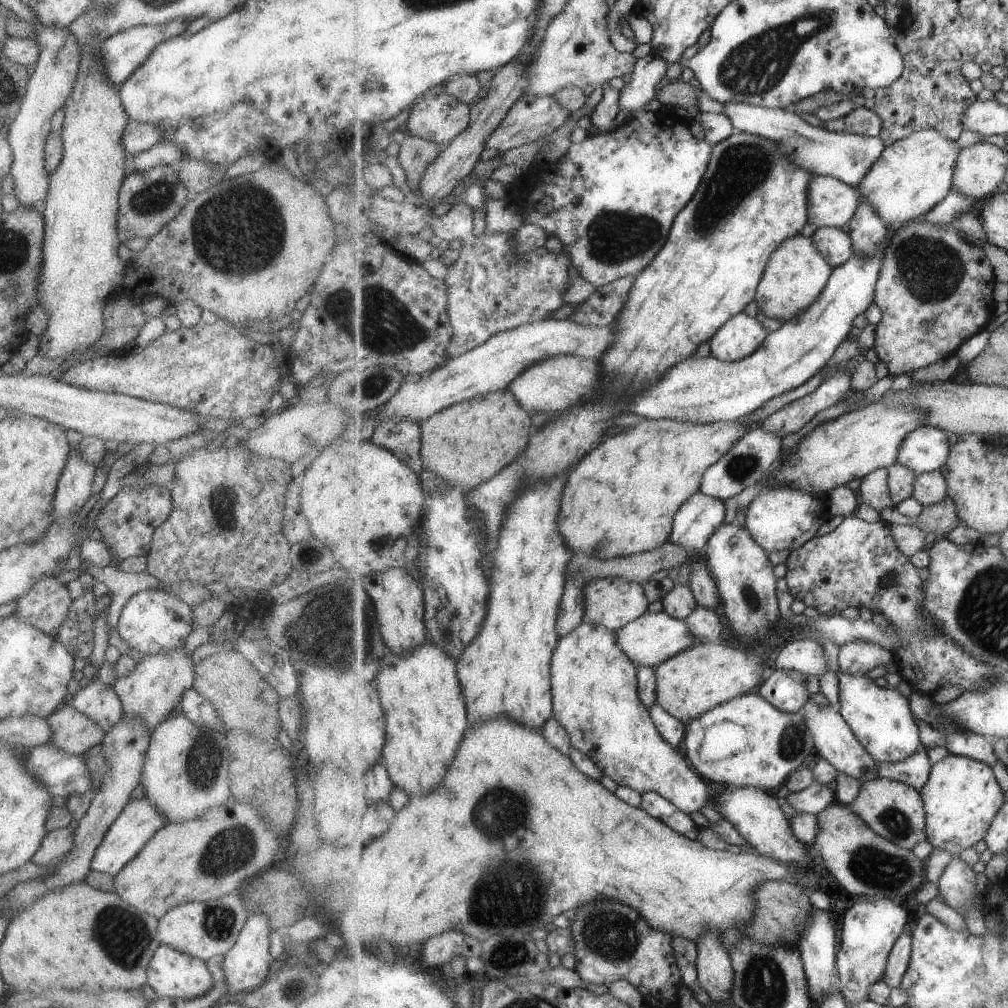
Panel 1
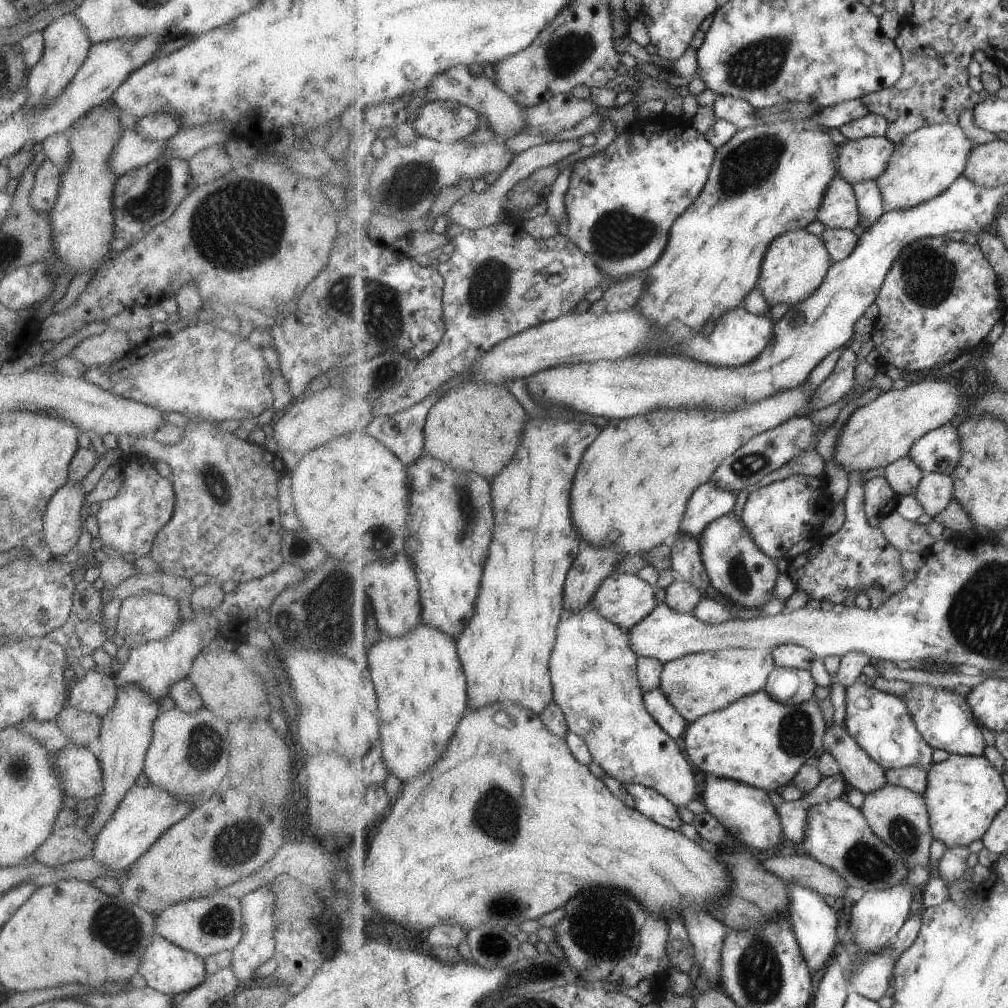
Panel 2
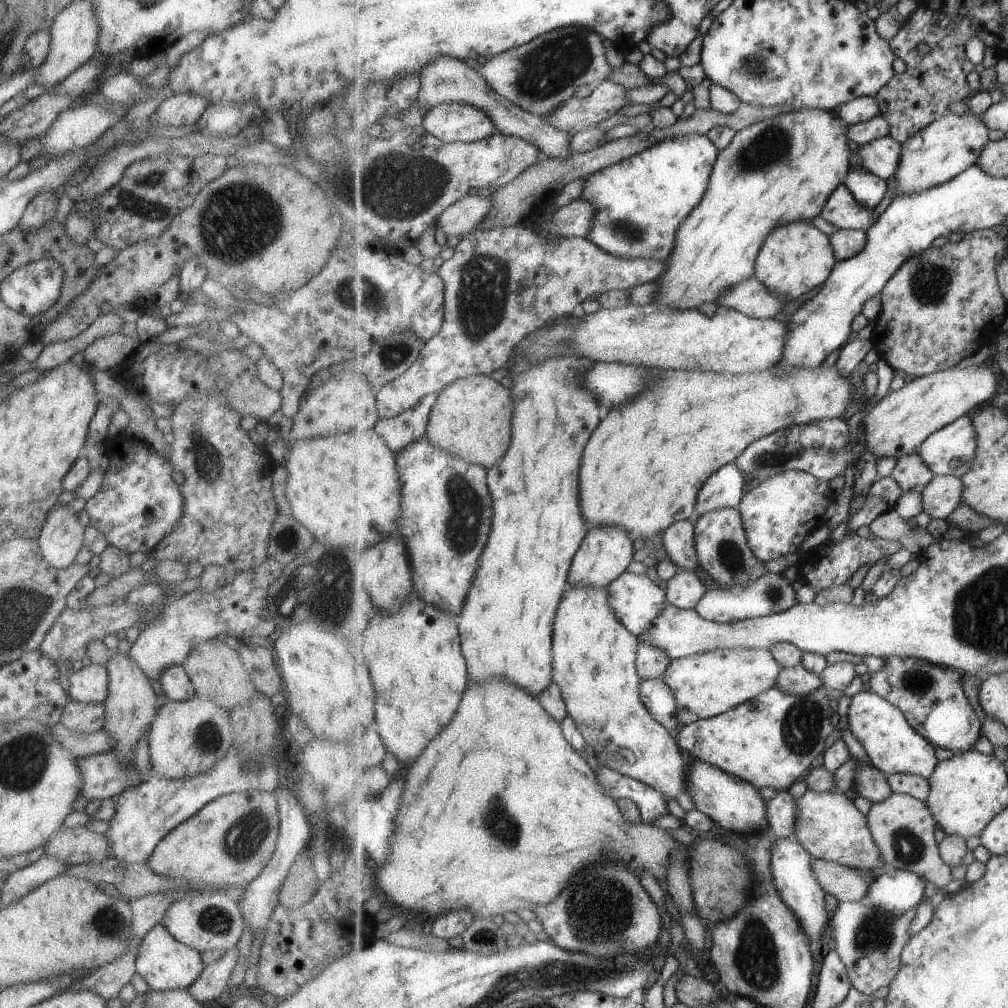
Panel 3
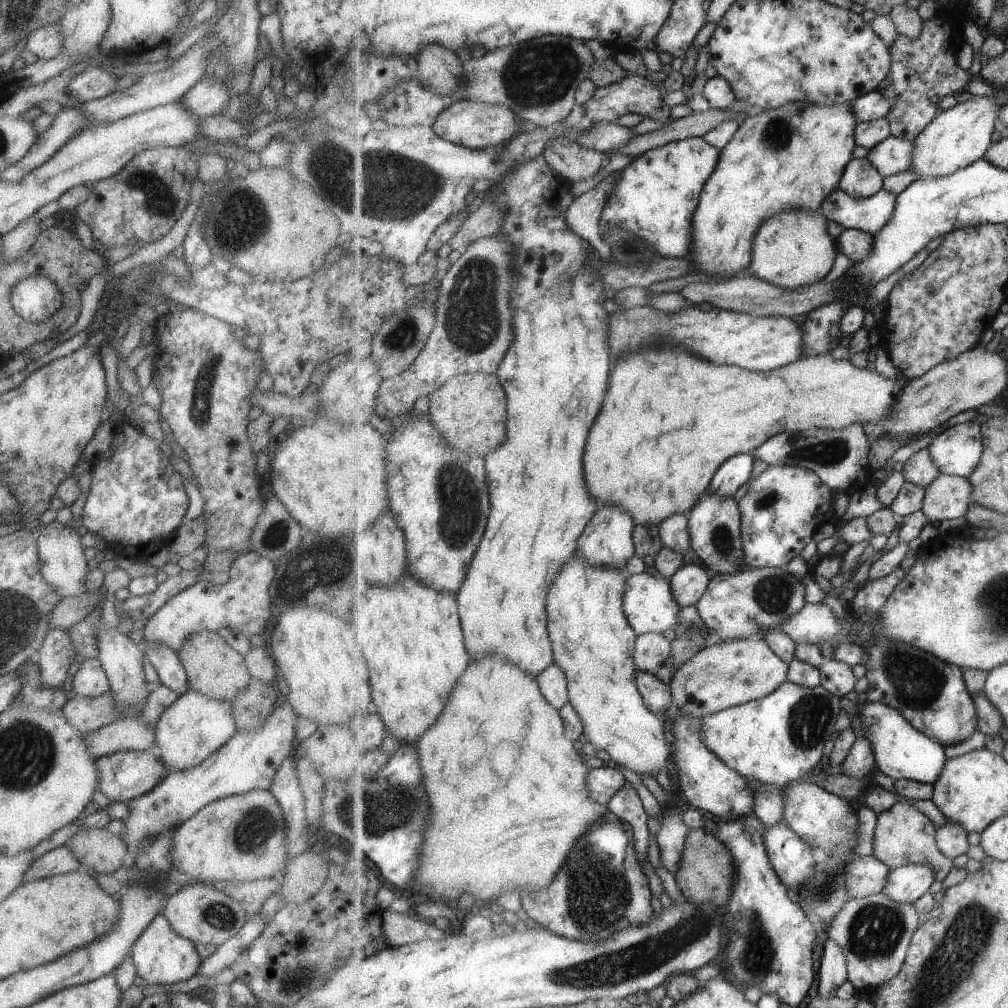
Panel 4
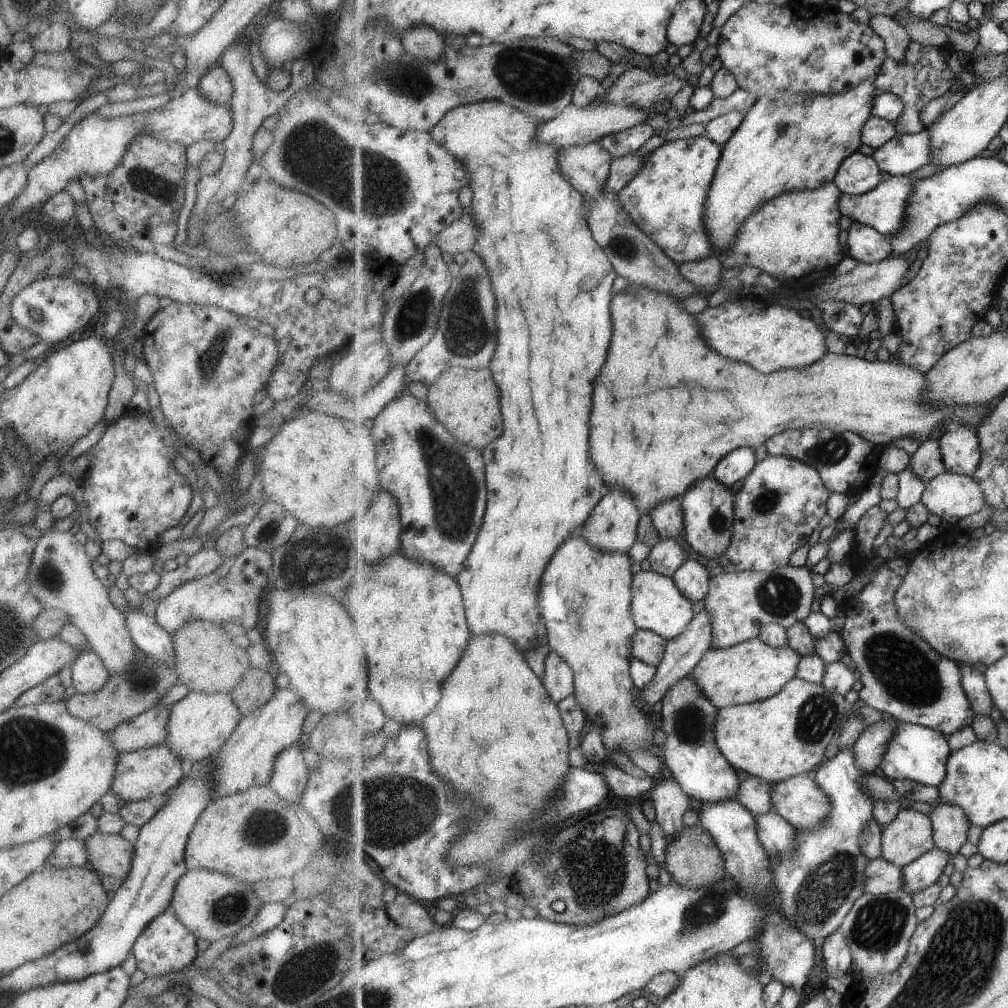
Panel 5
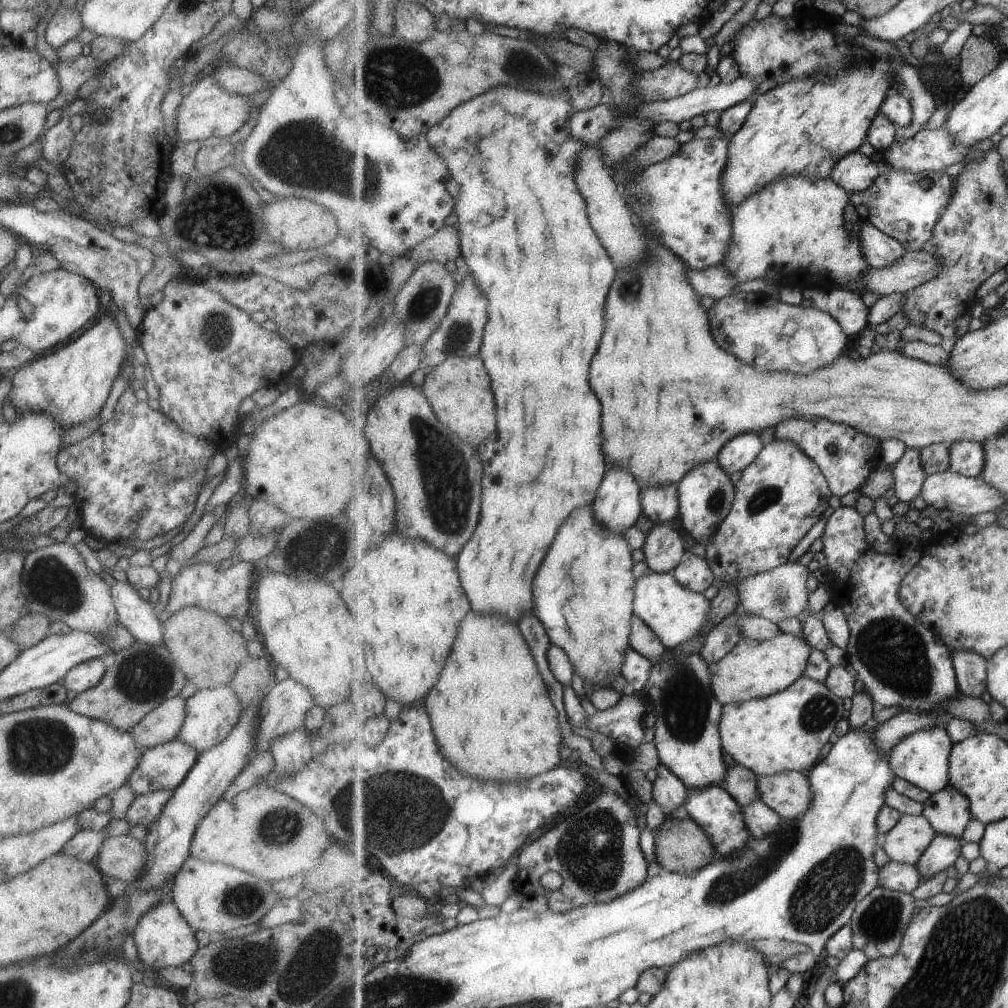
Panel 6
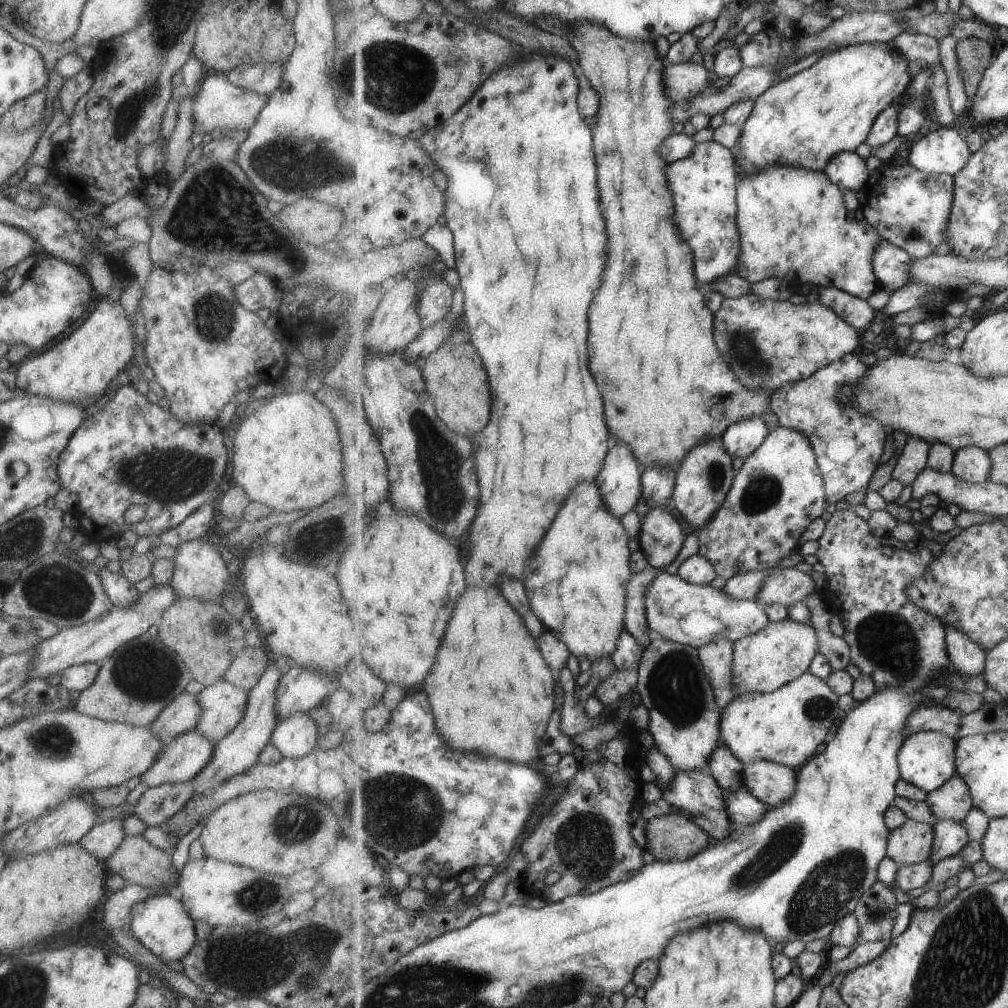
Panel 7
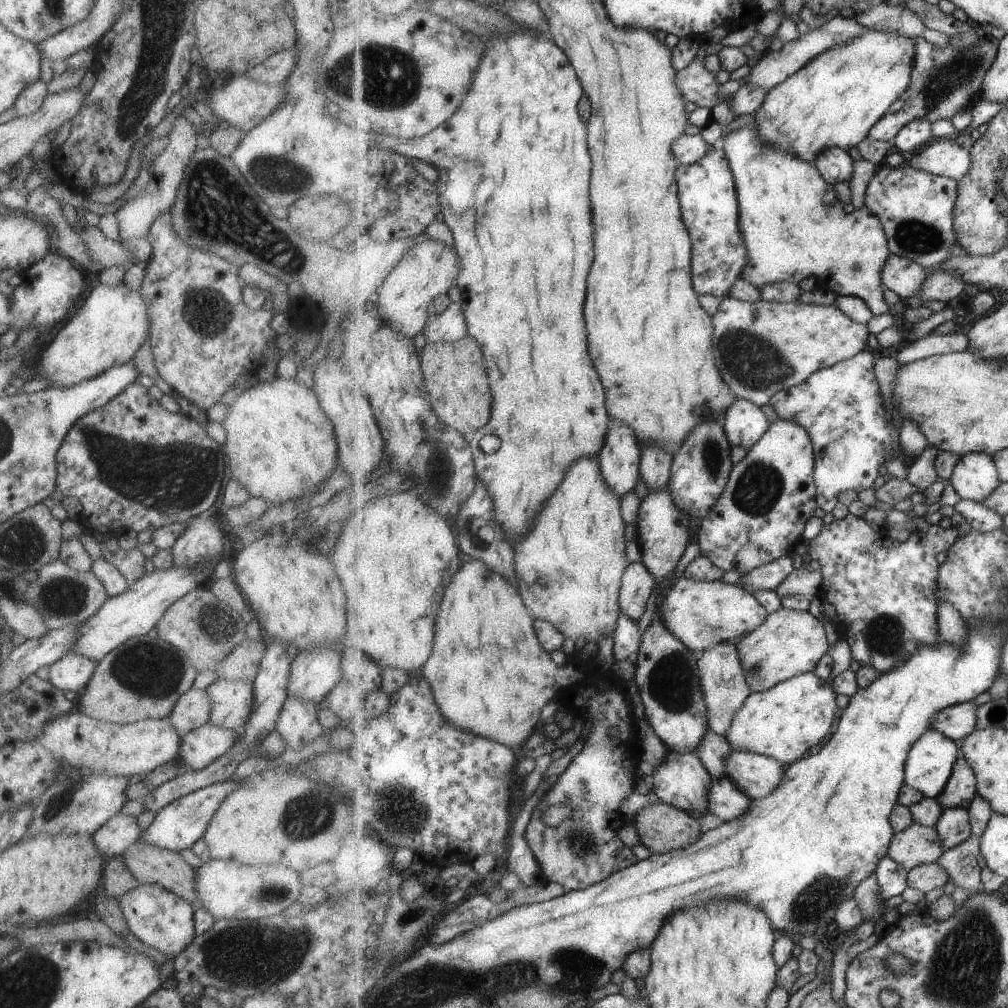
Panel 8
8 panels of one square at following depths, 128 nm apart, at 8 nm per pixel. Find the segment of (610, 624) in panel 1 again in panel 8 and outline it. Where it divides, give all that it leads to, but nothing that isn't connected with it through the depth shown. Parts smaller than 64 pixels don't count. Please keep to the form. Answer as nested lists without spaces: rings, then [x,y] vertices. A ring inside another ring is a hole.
[[[685,576],[661,592],[657,606],[656,612],[663,618],[665,626],[700,654],[721,642],[738,645],[768,617],[764,603],[737,583],[694,581]]]

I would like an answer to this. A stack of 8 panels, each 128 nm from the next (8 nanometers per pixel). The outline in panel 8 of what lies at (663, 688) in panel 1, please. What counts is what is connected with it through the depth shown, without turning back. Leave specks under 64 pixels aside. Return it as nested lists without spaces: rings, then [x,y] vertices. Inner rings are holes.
[[[785,607],[768,614],[767,620],[757,630],[741,640],[738,649],[749,688],[755,693],[772,689],[794,676],[814,672],[821,658],[830,652],[823,620],[809,612],[787,610]]]

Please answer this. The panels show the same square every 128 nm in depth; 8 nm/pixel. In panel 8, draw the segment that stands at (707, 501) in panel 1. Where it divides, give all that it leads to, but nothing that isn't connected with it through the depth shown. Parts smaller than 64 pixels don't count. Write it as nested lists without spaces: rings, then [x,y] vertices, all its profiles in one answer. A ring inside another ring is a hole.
[[[745,399],[733,402],[724,425],[732,446],[744,446],[749,450],[765,436],[771,426],[760,406]]]

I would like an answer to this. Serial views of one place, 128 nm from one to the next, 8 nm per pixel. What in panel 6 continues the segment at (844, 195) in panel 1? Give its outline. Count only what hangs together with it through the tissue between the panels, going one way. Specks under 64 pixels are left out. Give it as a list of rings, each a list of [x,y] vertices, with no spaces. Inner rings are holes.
[[[883,168],[881,176],[867,189],[851,193],[851,204],[861,221],[869,222],[899,240],[906,251],[920,251],[933,238],[933,228],[954,197],[955,179],[947,172],[905,172]]]

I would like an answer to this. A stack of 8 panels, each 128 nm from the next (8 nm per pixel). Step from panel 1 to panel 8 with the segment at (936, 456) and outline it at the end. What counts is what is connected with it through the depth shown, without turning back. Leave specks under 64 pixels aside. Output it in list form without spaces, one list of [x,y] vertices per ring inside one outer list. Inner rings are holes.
[[[972,453],[955,468],[952,485],[961,499],[983,503],[1002,484],[993,455]]]

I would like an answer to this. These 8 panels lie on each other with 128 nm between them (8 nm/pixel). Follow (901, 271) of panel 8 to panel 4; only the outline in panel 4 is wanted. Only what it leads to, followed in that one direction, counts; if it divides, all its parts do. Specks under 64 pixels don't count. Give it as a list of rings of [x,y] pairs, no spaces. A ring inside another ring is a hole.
[[[845,229],[837,238],[838,251],[853,263],[871,258],[875,250],[875,242],[874,234],[859,229]]]

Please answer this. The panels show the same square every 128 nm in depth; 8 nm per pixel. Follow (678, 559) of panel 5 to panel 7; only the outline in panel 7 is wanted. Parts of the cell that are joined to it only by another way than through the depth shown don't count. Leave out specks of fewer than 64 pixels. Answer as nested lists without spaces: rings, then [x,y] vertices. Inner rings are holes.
[[[667,505],[651,508],[641,524],[640,550],[651,567],[663,572],[679,556],[687,538],[685,528]]]

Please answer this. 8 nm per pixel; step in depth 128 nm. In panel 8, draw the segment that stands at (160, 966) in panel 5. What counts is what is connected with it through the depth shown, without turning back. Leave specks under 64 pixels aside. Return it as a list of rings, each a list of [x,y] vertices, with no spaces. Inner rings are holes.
[[[146,883],[126,891],[118,899],[118,906],[127,930],[141,943],[164,955],[179,955],[196,936],[192,920],[194,904],[187,903],[158,884]]]

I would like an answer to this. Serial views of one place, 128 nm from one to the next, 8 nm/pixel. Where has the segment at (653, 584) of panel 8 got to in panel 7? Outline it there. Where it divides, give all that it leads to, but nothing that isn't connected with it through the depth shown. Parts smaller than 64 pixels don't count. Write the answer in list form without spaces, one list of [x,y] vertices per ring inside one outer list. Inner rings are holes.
[[[649,565],[641,573],[634,573],[626,587],[625,627],[645,648],[648,647],[655,636],[648,624],[645,598],[650,585],[661,574],[663,572],[659,572]]]

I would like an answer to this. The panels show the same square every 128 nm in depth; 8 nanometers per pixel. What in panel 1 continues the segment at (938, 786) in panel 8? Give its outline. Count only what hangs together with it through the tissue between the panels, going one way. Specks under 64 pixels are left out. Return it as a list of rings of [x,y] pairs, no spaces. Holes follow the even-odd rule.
[[[838,674],[841,686],[840,713],[849,723],[851,730],[866,748],[866,751],[879,762],[901,762],[923,749],[921,730],[915,722],[911,699],[900,694],[895,688],[873,680],[867,674]]]

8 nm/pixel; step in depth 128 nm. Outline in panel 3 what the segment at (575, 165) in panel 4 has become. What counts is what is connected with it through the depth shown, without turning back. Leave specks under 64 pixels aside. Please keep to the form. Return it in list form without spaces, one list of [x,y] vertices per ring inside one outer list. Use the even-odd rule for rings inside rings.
[[[452,56],[437,58],[429,66],[425,66],[425,70],[420,75],[422,80],[418,86],[420,91],[416,103],[421,108],[431,108],[443,103],[461,103],[476,106],[479,110],[484,110],[485,114],[489,115],[491,122],[493,122],[495,133],[514,136],[515,138],[532,142],[547,156],[552,156],[553,159],[567,160],[567,158],[571,158],[573,154],[571,152],[572,137],[567,132],[553,128],[547,122],[547,119],[527,112],[521,106],[513,104],[511,100],[503,98],[487,84],[487,80],[483,78],[483,74],[480,71],[473,70],[473,68],[467,66],[465,61]]]

